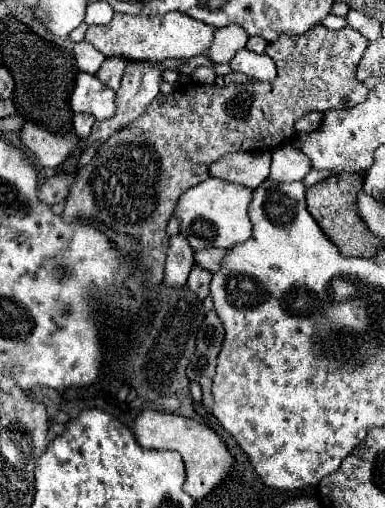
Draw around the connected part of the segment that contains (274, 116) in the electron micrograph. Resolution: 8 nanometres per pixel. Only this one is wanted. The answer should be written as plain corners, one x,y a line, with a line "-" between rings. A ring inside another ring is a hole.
313,26
309,34
299,34
297,38
289,34
281,34
277,42
271,42
267,46
267,54
273,56
273,62
277,66
277,78
273,82
249,80
245,84
229,84
225,88
219,88
215,84
207,86
207,84
191,82
191,84
175,88
175,92
171,94
159,94
147,106
145,114
141,114
129,126
121,128
107,142
103,142
97,154
91,158
91,162
79,168
79,178
69,190
63,216
69,220
71,218
75,220
99,218
105,222
105,226
137,238
141,242
139,262
149,272
149,286
157,286
163,280
165,256
169,248
169,238
165,232
167,222
171,214
175,212
175,206
181,194
207,178
203,176
203,166
209,166
217,162
223,154
237,150
241,142
245,140
249,140
247,142
249,150
275,150
297,138
293,124
303,114
311,110
325,112
325,110
337,110
337,108
351,108
363,102
369,94
369,88
355,78
355,70
365,48
367,48
367,40
353,28
329,30
325,26
-
233,120
245,124
243,134
237,136
235,130
233,132
229,130
229,124

